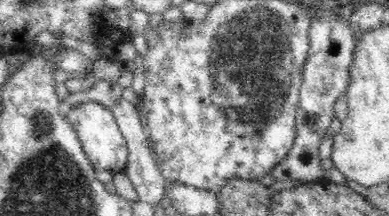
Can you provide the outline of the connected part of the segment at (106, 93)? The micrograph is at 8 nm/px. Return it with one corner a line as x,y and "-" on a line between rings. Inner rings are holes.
100,78
95,80
94,85
91,85
85,91
69,94
67,100
60,102
60,109
66,115
72,107
89,101
97,102
107,108
113,109
115,102
119,98
122,98
121,94
123,94
123,90
124,88
121,87
118,81
110,82
109,80

